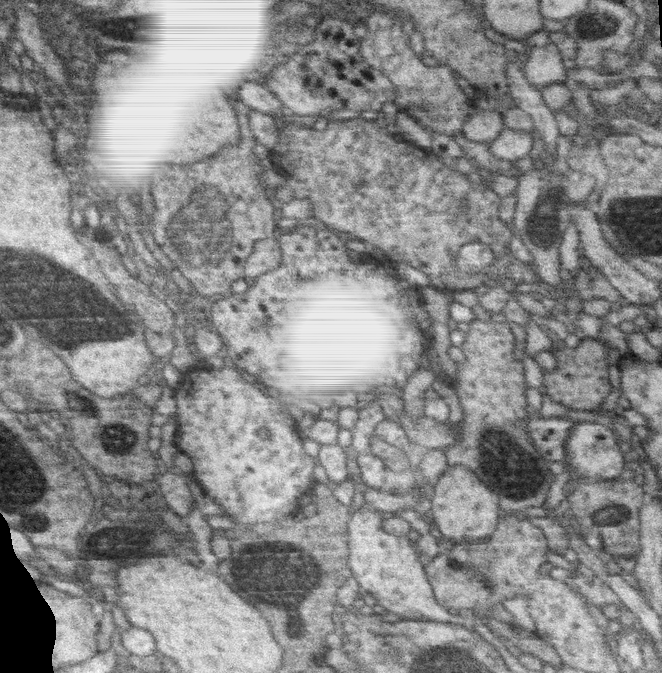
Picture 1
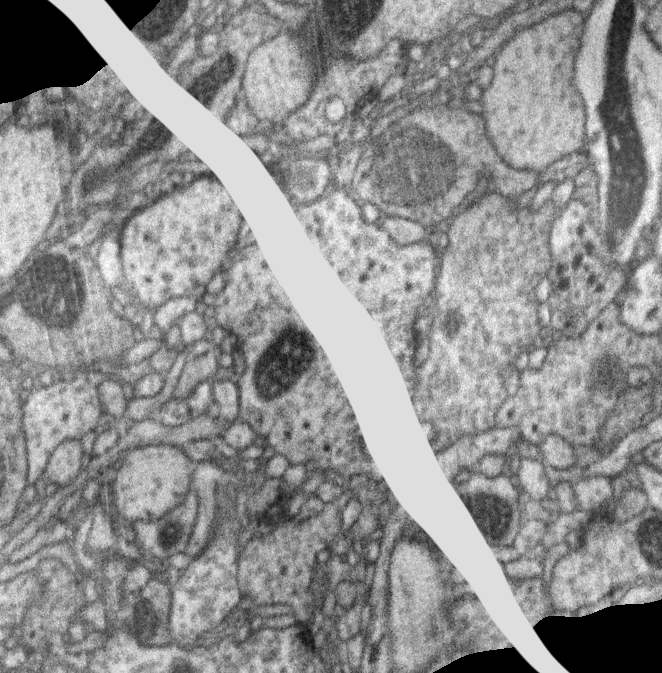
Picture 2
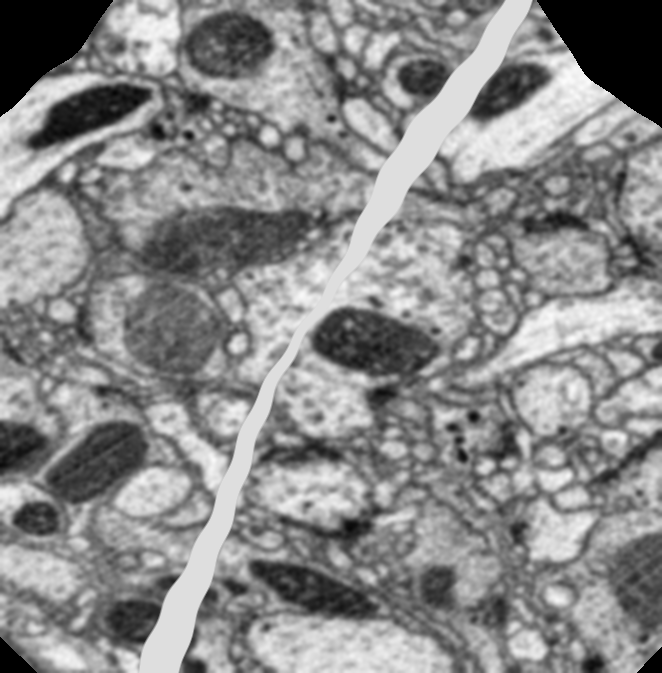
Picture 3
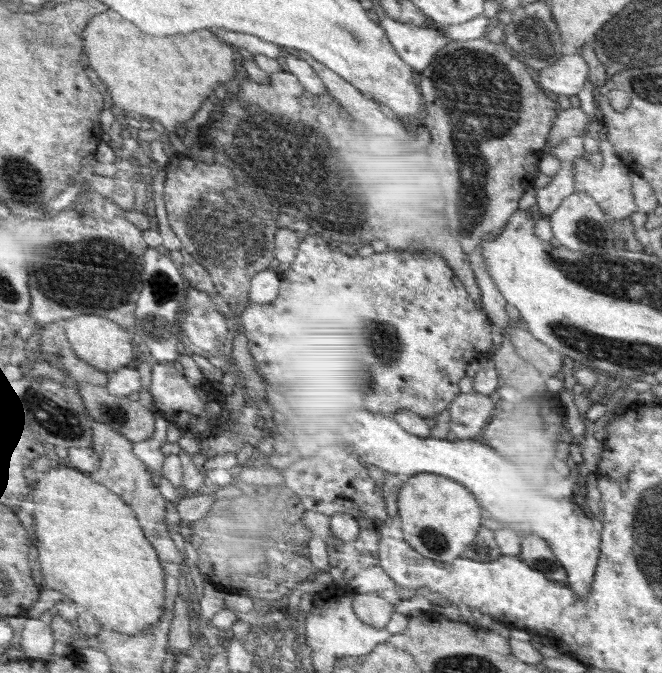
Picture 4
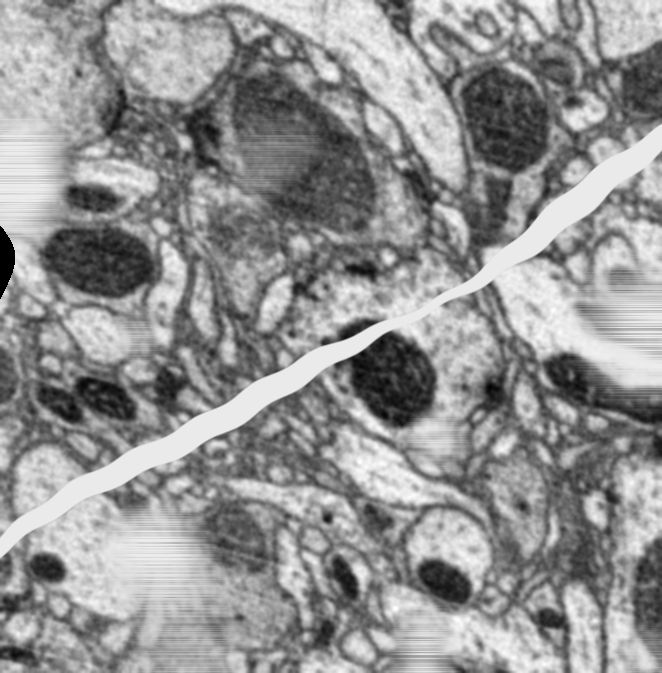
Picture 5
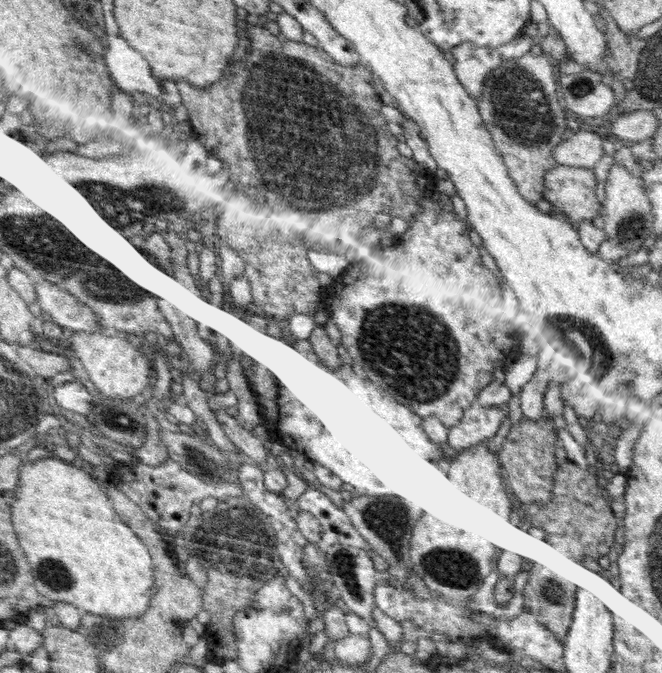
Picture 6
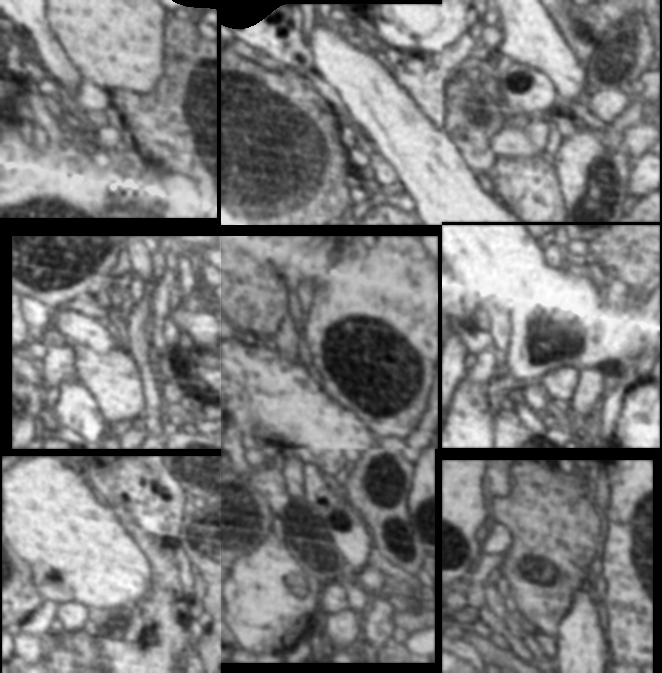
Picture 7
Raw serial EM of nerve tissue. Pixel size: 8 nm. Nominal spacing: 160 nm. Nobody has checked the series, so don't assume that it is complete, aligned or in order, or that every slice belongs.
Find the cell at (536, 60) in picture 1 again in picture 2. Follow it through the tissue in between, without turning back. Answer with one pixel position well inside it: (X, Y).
(590, 493)

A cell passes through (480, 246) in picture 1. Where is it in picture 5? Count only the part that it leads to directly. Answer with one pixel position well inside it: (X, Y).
(408, 358)

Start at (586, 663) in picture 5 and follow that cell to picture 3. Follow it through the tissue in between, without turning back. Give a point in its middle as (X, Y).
(637, 305)

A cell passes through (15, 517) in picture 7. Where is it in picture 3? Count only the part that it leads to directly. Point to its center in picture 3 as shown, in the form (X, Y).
(329, 662)

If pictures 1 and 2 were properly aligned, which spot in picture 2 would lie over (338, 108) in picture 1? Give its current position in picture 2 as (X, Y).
(552, 291)

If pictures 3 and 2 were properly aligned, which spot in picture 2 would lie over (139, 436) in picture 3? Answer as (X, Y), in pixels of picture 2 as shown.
(321, 95)

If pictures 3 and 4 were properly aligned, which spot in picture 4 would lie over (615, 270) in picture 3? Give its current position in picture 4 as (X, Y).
(571, 471)

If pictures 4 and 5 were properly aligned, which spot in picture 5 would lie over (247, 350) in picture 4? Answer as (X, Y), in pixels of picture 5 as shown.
(251, 348)

